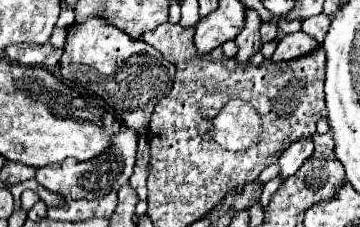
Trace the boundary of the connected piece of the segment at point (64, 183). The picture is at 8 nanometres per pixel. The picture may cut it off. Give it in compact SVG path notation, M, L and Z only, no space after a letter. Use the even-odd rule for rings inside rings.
M121 127L121 133L113 137L113 149L109 153L103 153L101 157L95 157L93 161L73 161L71 157L65 159L61 165L49 165L37 169L37 183L41 183L45 189L59 193L65 199L99 199L111 191L119 191L123 187L135 165L135 153L137 153L137 133L129 127Z

